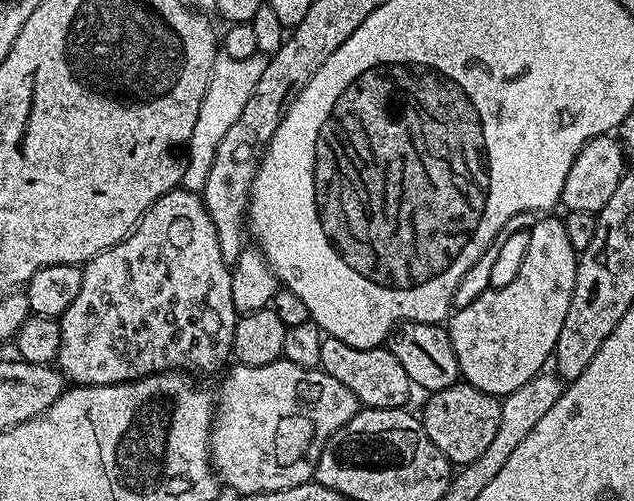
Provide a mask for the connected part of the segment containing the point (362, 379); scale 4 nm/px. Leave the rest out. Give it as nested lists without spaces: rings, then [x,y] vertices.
[[[324,337],[319,366],[326,374],[333,376],[333,380],[345,384],[345,388],[357,396],[359,403],[372,410],[397,410],[406,407],[406,402],[411,398],[413,383],[409,372],[401,368],[401,360],[397,360],[390,349],[353,348],[345,344],[345,340]]]

